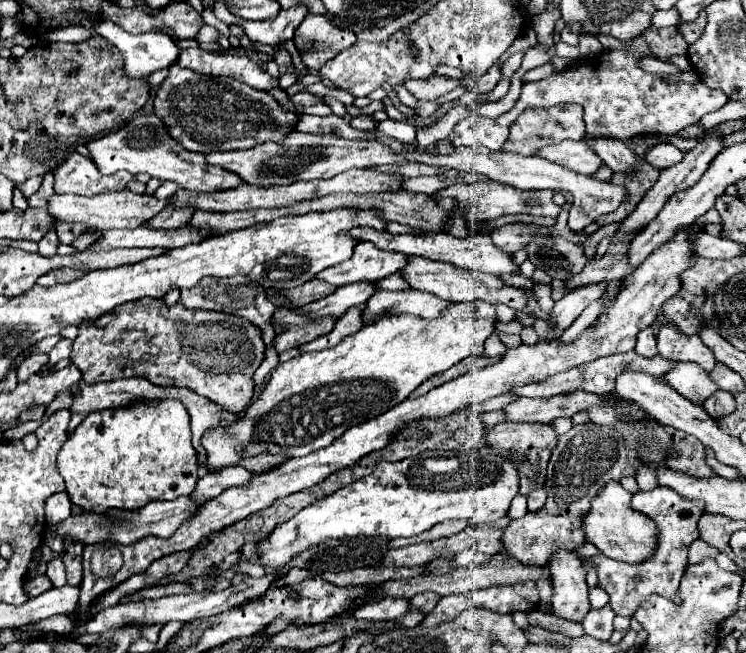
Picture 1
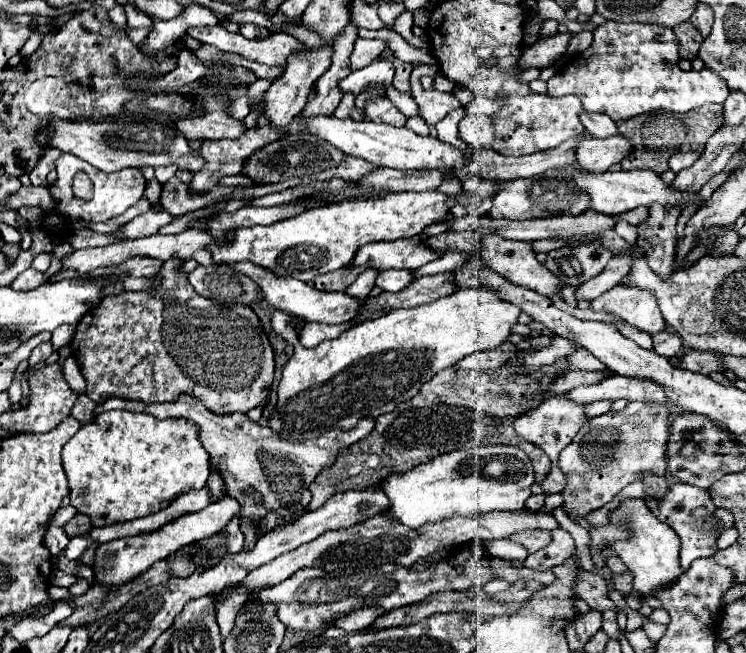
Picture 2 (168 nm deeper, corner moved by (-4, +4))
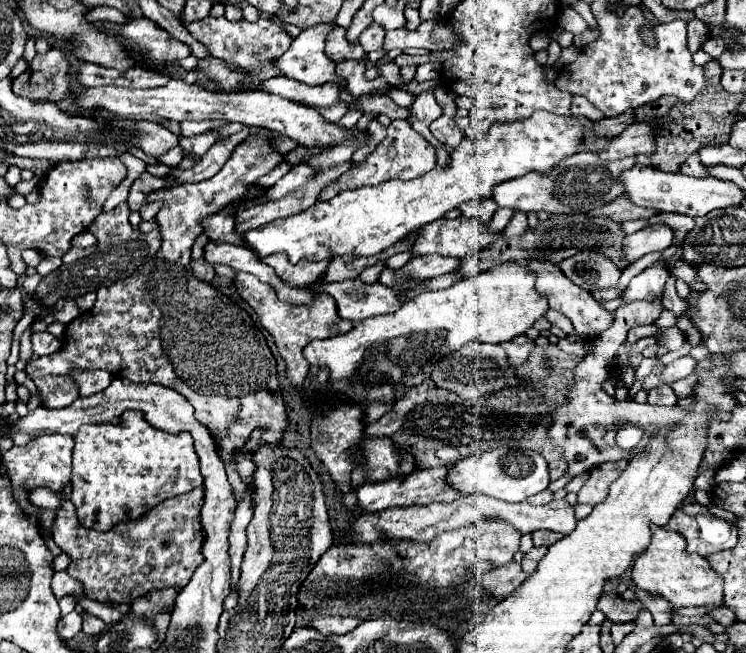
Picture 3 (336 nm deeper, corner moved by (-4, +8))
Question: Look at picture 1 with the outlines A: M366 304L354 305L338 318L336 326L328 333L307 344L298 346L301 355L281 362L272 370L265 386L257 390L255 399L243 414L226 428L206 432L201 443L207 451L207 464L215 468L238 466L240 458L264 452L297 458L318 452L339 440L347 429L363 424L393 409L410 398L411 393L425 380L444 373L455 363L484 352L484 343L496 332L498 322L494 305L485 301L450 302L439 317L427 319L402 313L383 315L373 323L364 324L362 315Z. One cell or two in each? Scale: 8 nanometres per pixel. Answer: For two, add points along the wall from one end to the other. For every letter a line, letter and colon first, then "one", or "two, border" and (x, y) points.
A: two, border (364, 325), (358, 330), (347, 334), (330, 347), (304, 351), (301, 354)

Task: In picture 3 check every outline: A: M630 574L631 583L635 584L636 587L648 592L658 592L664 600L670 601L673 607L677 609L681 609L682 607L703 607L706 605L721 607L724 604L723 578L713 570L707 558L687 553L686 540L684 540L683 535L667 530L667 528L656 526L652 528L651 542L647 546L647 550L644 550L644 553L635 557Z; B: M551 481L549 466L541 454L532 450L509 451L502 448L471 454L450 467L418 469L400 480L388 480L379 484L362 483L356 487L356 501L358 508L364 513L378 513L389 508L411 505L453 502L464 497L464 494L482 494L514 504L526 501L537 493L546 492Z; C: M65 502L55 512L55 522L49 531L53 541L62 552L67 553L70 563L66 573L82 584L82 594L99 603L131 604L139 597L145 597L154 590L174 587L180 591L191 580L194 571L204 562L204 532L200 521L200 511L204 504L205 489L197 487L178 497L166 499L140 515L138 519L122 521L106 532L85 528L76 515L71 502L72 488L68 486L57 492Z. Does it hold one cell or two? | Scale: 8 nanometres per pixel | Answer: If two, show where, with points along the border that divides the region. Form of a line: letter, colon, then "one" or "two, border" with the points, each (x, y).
A: one
B: two, border (449, 467), (444, 478), (457, 491), (463, 494)
C: one

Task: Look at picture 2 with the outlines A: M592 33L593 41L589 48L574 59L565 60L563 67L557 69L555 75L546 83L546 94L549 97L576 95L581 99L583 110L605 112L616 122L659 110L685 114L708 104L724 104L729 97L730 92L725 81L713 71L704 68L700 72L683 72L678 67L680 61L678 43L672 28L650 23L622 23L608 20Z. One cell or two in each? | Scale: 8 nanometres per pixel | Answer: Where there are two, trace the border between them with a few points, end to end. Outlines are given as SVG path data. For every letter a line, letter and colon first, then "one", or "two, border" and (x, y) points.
A: one

